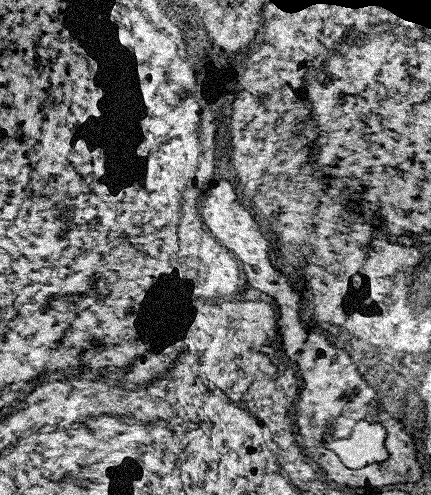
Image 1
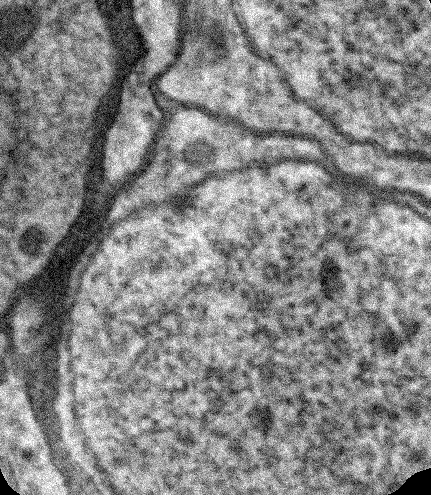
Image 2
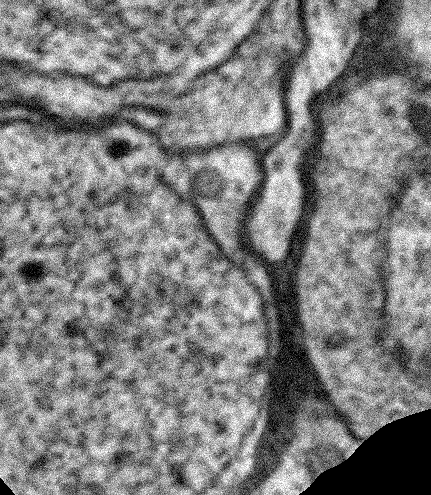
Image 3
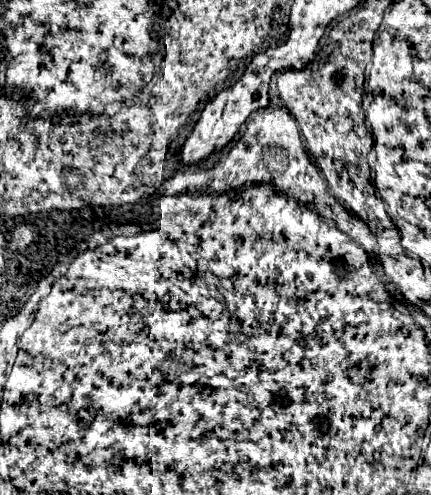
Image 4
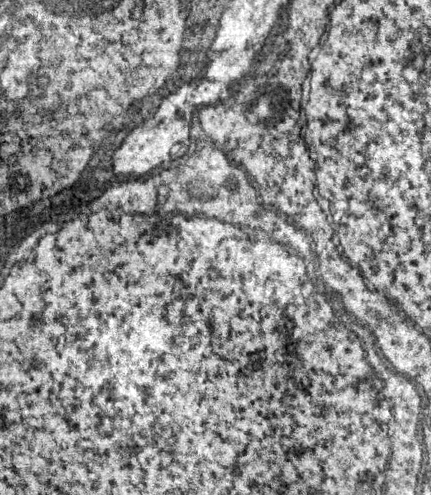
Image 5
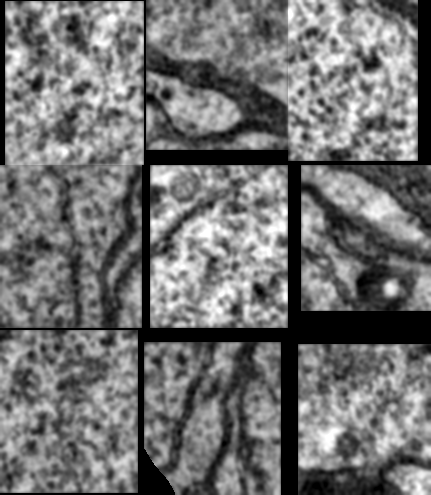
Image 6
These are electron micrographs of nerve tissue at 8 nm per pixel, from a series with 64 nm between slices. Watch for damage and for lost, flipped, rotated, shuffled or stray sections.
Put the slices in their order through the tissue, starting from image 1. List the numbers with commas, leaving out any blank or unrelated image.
1, 3, 4, 2, 5, 6

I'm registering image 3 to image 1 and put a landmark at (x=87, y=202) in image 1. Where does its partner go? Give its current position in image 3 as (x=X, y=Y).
(x=137, y=341)

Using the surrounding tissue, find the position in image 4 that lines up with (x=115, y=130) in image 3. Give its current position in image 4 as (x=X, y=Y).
(x=359, y=260)

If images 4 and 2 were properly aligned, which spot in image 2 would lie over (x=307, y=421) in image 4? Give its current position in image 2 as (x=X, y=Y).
(x=373, y=350)

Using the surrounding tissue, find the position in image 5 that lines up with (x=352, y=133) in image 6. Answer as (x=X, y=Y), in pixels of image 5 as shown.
(x=86, y=374)

